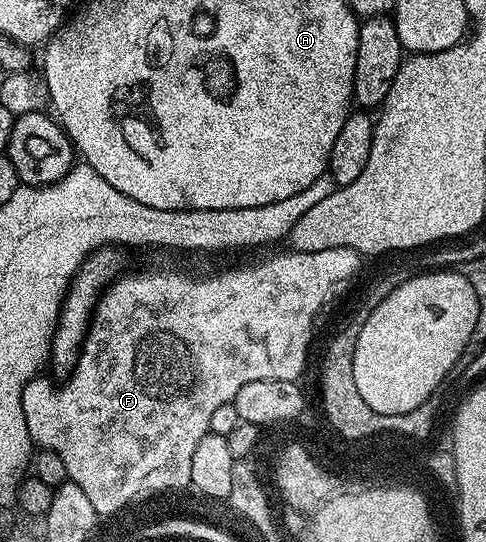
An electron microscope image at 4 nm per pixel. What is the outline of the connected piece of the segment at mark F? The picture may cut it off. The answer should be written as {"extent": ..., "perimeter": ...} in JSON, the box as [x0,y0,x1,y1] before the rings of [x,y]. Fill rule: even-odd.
{"extent":[21,249,360,518],"perimeter":[[[334,249],[316,252],[284,250],[276,256],[267,256],[256,264],[243,264],[232,272],[223,272],[220,276],[194,276],[191,272],[135,272],[132,276],[120,275],[114,284],[108,284],[107,291],[100,296],[77,366],[65,383],[55,389],[56,381],[40,374],[23,387],[21,406],[25,410],[25,426],[31,435],[32,445],[57,453],[61,462],[65,462],[69,480],[82,488],[100,516],[105,518],[126,511],[131,504],[149,499],[154,492],[171,492],[174,488],[183,487],[186,489],[191,482],[197,442],[201,442],[201,438],[205,438],[210,432],[210,419],[217,406],[232,403],[237,390],[241,390],[241,386],[246,386],[249,382],[300,379],[299,375],[307,364],[307,347],[311,344],[311,327],[315,324],[315,315],[322,310],[327,295],[342,280],[347,280],[360,271],[355,257],[351,252]]]}

